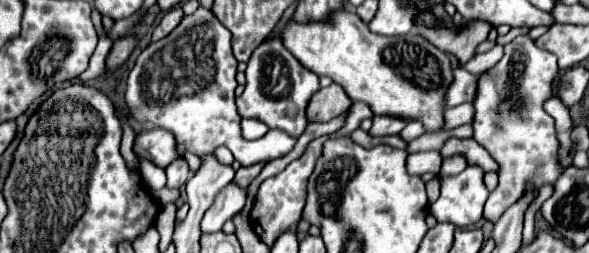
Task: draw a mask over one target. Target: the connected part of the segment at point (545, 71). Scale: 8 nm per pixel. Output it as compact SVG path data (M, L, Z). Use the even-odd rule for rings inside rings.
M517 37L511 43L507 43L503 59L495 67L491 67L489 71L485 71L477 77L477 93L475 93L475 101L473 101L473 107L475 107L473 139L477 143L481 143L499 165L499 185L489 195L489 199L485 203L485 213L483 213L485 221L489 221L489 223L497 223L499 217L513 203L517 203L521 197L525 197L525 193L529 191L529 185L531 185L533 199L537 199L539 189L543 185L553 185L557 181L557 177L565 171L565 167L559 163L561 143L557 139L555 121L543 109L543 103L555 95L557 79L559 79L557 59L553 57L553 53L539 49L531 37Z

